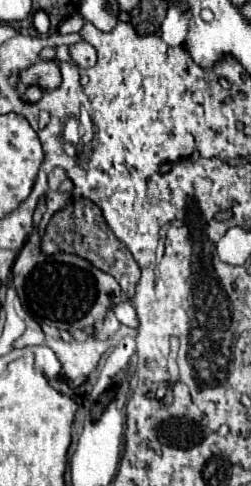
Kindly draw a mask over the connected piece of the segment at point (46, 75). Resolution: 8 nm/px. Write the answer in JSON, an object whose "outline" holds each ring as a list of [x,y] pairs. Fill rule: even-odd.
{"outline":[[[37,61],[35,65],[21,71],[19,81],[23,87],[39,85],[41,89],[57,89],[61,85],[61,73],[53,61]]]}

